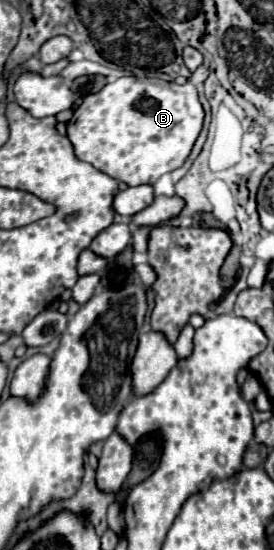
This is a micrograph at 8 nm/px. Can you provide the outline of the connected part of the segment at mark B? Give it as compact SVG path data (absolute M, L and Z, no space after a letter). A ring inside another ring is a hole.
M201 65L185 85L175 85L171 81L141 81L137 77L121 77L115 83L107 83L99 93L87 95L83 103L75 109L73 119L67 123L67 137L75 147L75 155L81 161L91 163L109 177L123 181L131 187L153 185L161 175L181 167L189 157L195 139L203 127L203 105L197 95L197 85L203 83L209 69Z

